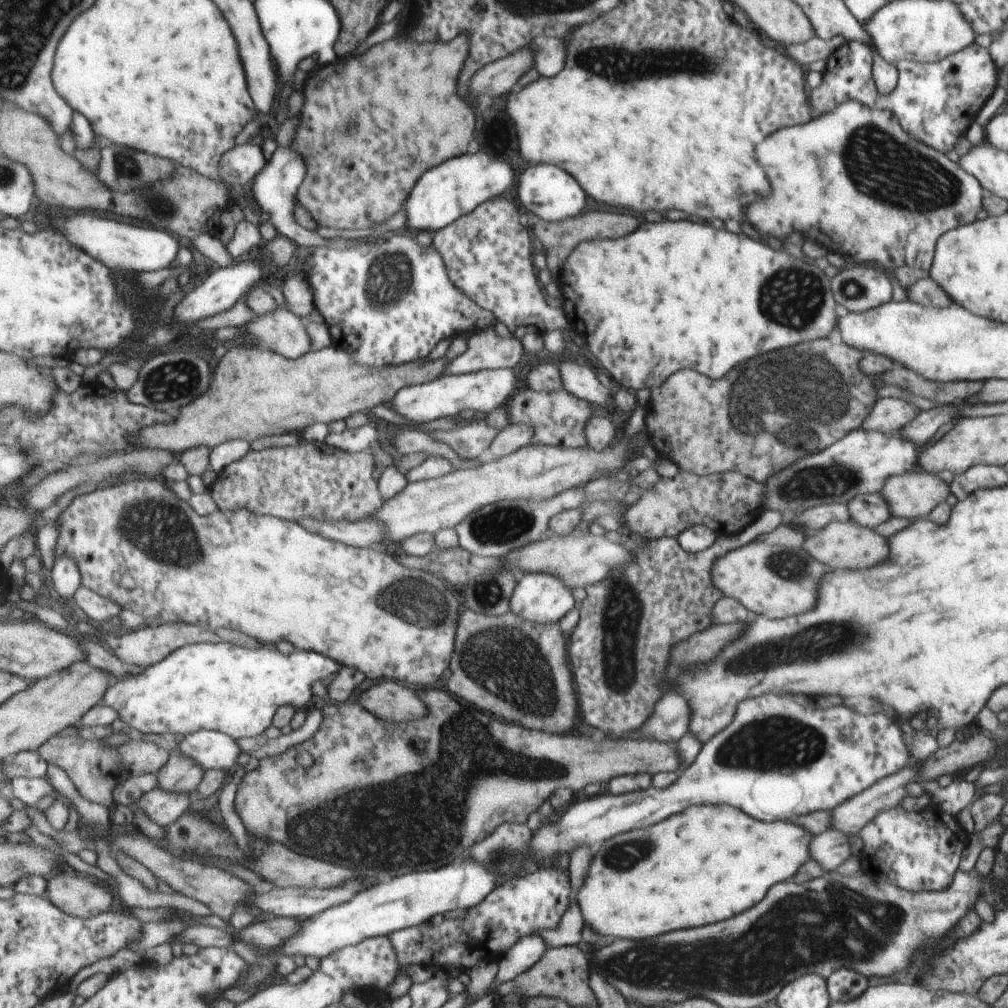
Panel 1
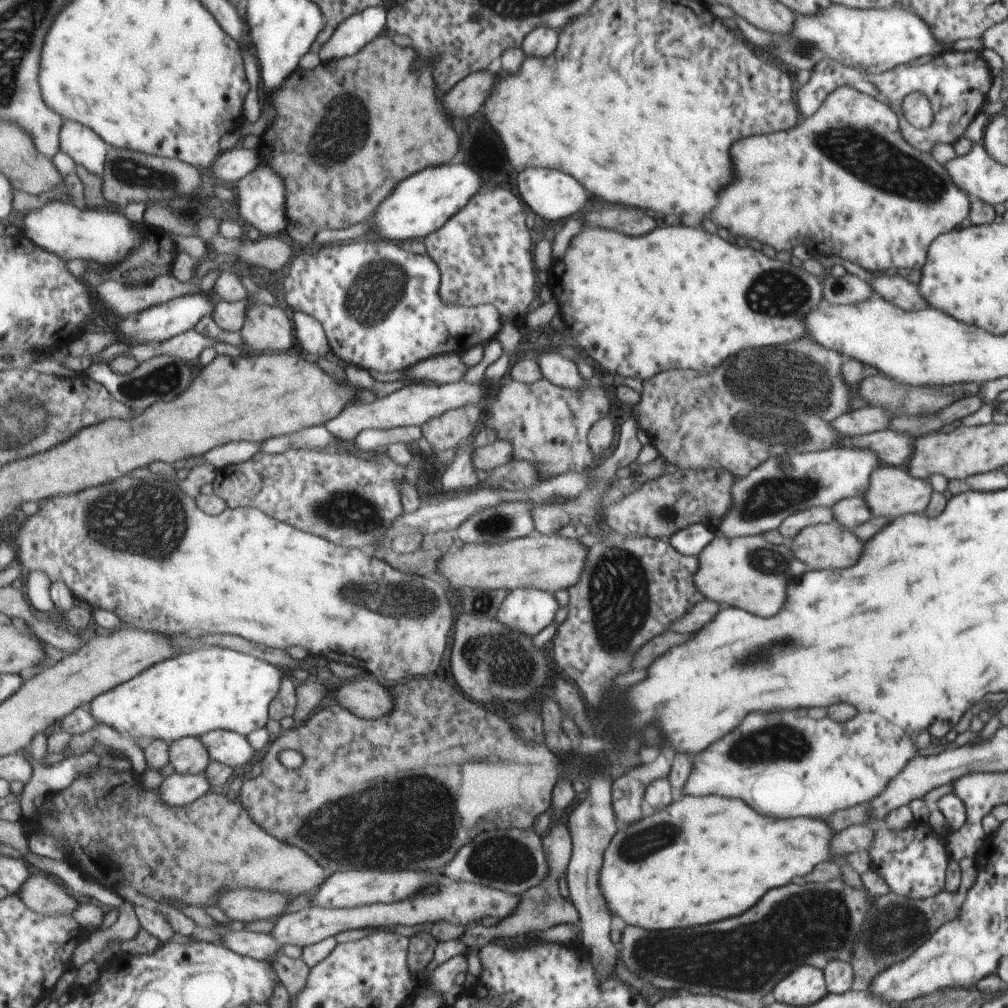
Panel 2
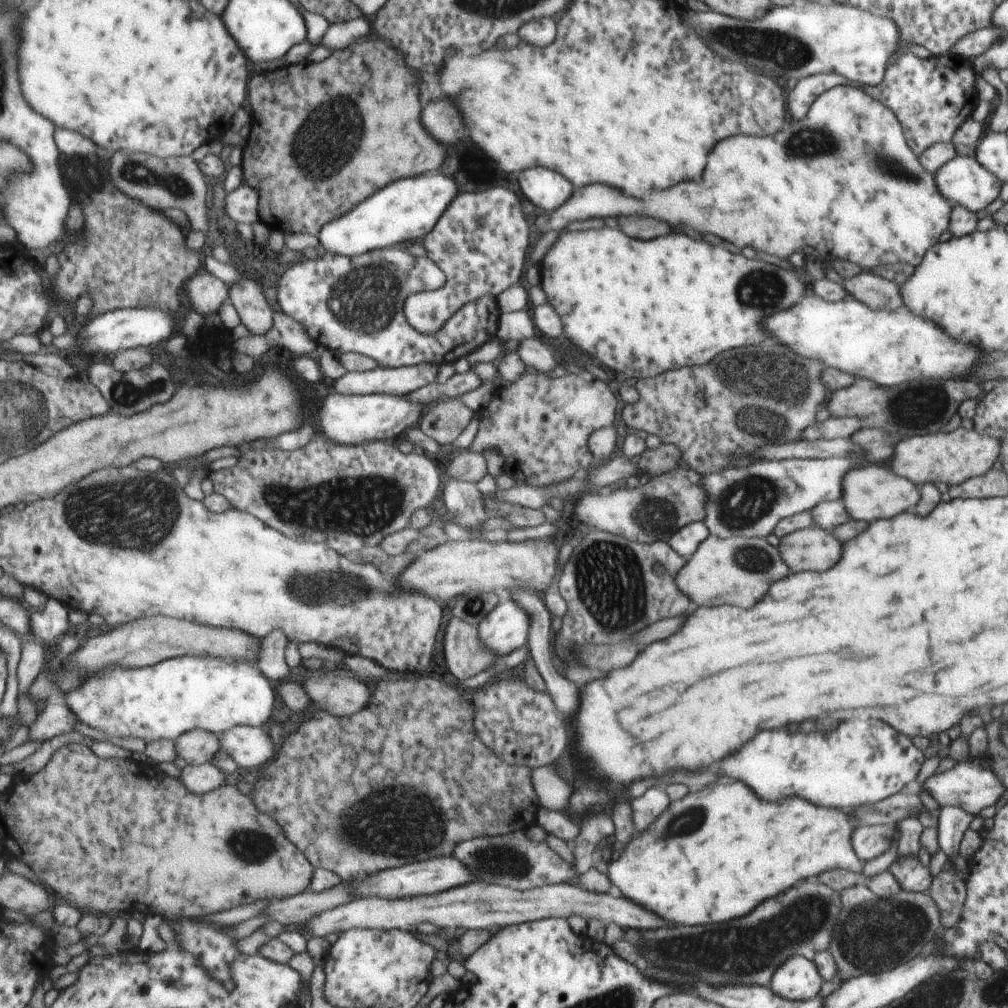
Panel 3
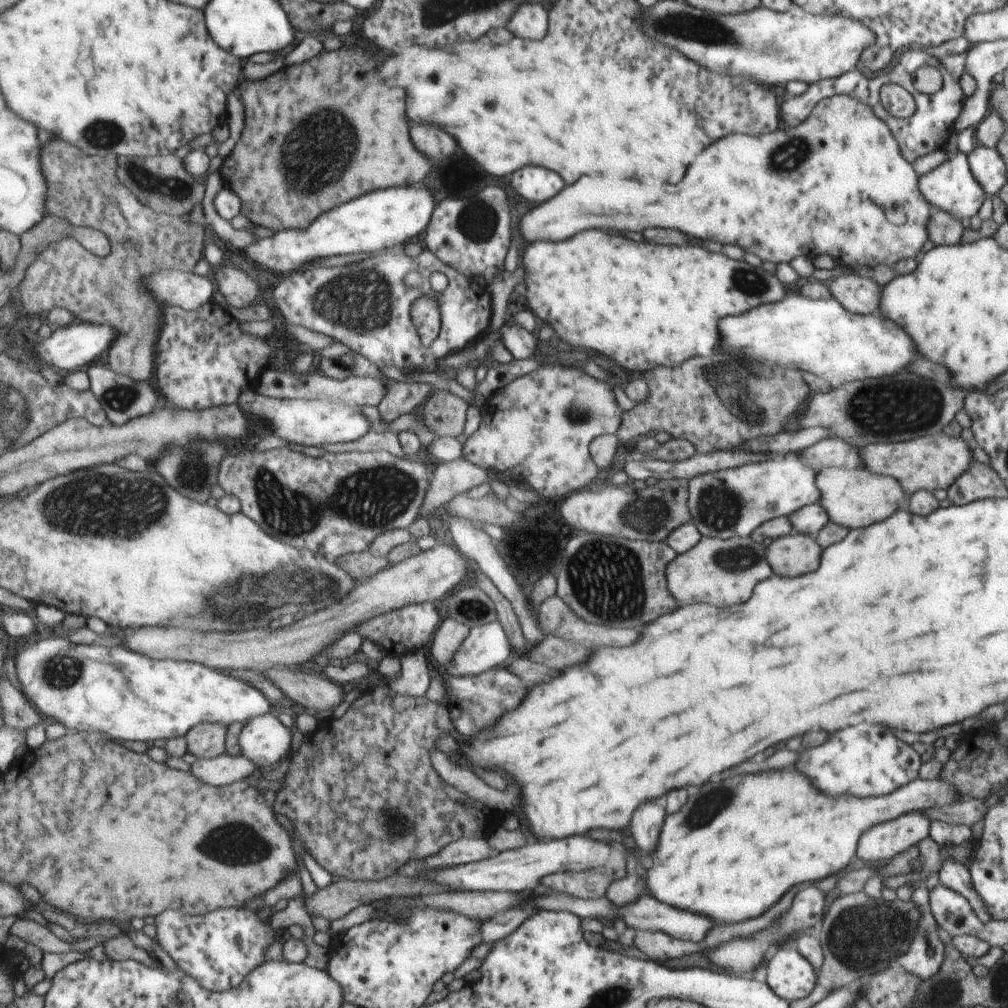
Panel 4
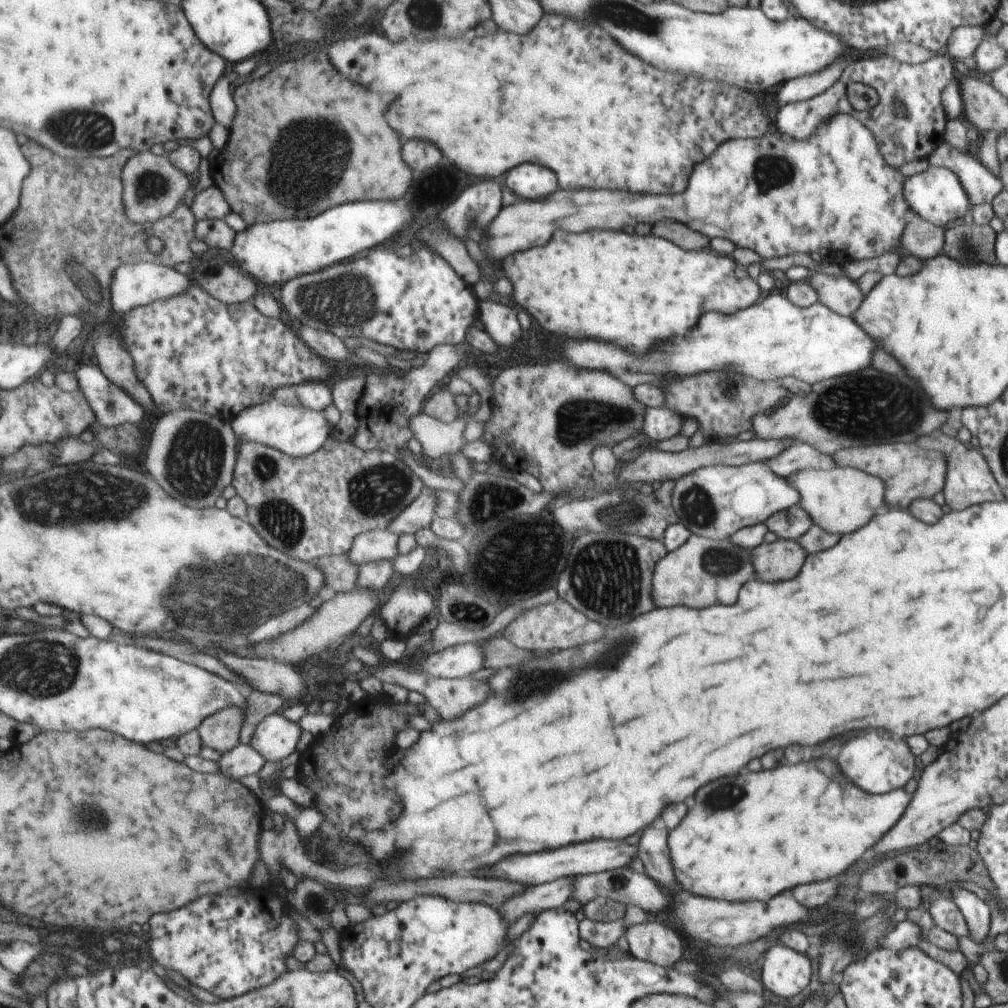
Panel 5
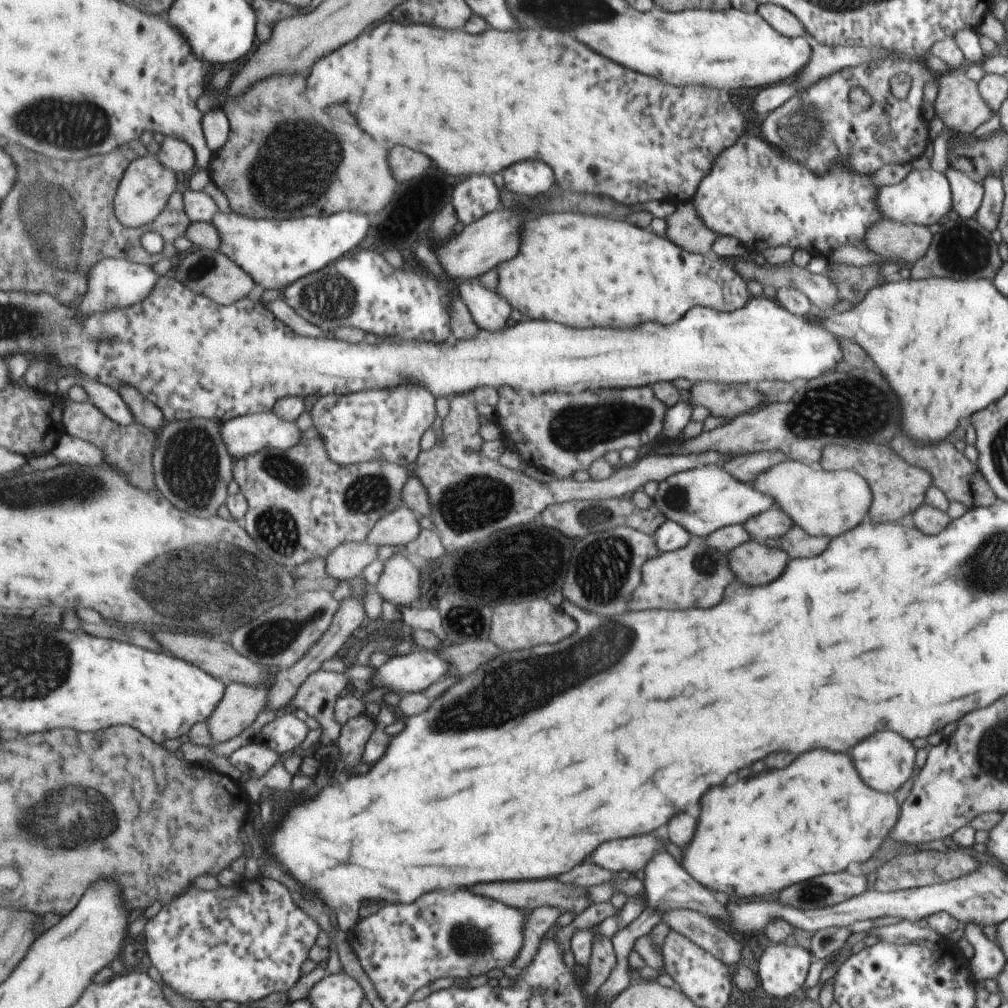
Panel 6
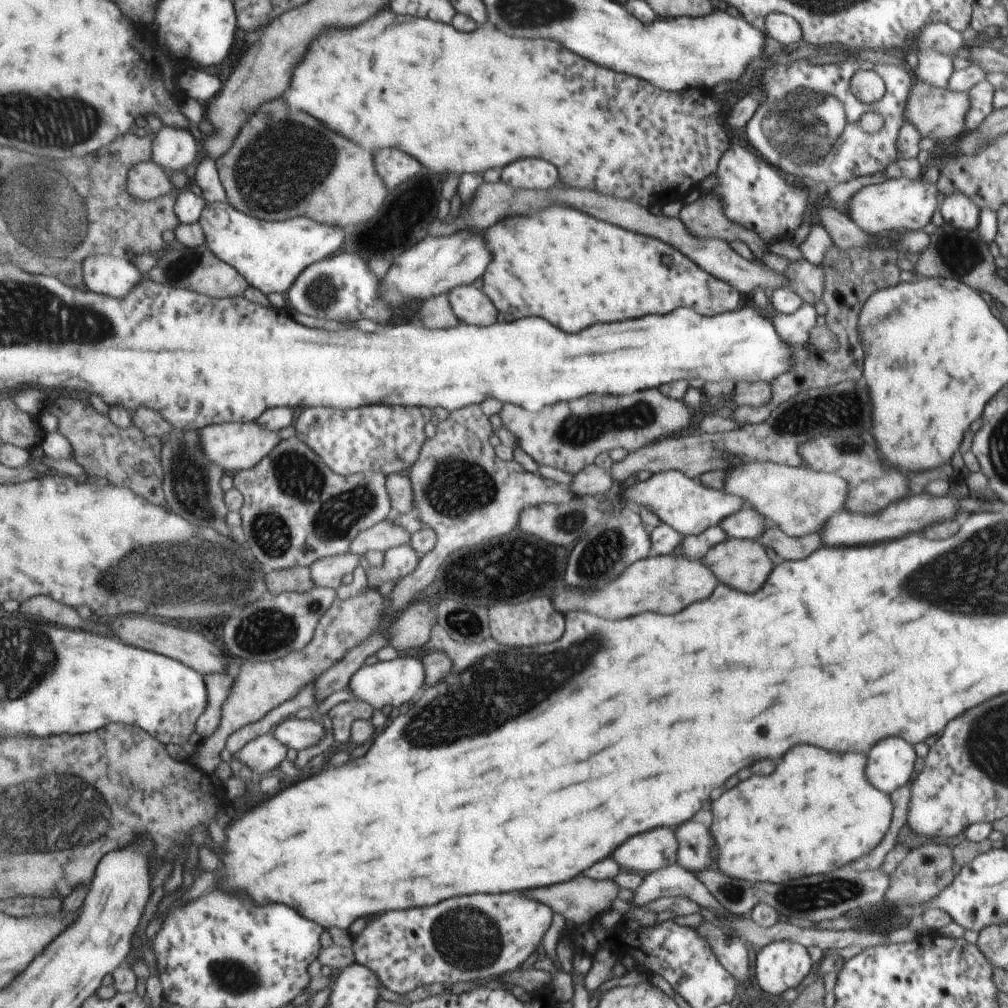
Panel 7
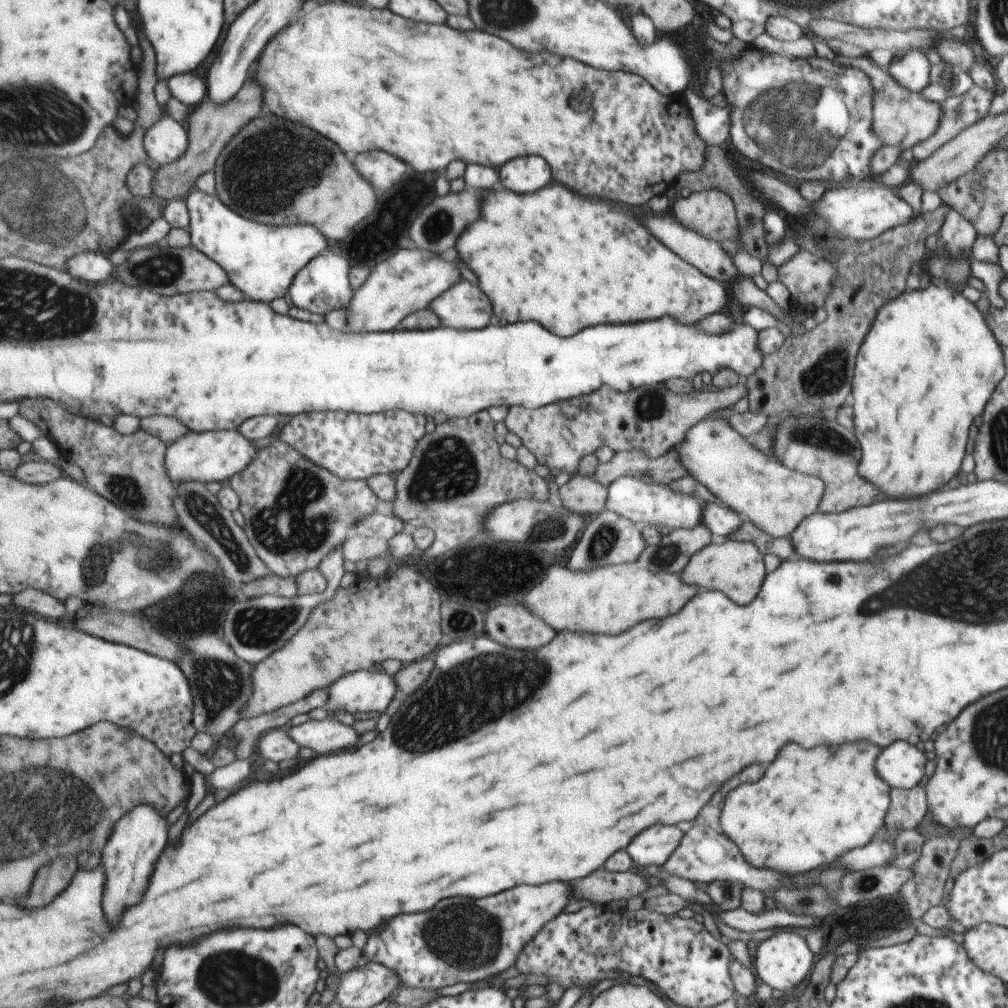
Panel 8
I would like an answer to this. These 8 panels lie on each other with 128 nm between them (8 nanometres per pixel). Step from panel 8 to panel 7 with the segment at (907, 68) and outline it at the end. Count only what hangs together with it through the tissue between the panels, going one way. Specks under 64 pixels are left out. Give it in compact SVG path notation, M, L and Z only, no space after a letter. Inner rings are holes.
M921 50L918 52L919 64L917 77L914 80L924 82L928 86L943 88L948 84L954 69L954 56L951 53L936 52L936 50Z

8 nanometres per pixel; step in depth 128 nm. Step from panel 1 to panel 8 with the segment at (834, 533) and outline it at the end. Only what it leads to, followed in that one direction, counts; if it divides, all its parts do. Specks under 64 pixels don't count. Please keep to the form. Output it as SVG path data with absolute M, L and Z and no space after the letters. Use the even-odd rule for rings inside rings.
M727 538L722 544L709 543L701 548L679 573L688 586L698 586L698 591L728 592L728 596L736 596L740 604L750 604L762 590L766 568L764 556L755 544Z

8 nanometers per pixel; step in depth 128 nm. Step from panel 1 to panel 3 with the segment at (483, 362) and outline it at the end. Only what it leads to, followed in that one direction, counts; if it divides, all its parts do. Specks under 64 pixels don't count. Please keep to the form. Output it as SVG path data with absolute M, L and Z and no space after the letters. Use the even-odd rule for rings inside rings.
M417 364L396 368L376 366L371 371L347 372L334 382L336 392L348 396L392 394L402 396L436 380L439 365Z

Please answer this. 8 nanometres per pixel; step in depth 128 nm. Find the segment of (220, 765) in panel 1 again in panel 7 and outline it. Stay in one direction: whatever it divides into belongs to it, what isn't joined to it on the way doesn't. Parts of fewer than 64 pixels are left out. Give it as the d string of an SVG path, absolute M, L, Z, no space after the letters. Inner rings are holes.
M287 717L275 728L274 736L289 748L299 751L316 746L326 736L326 728L320 720L314 718L300 720L297 717Z

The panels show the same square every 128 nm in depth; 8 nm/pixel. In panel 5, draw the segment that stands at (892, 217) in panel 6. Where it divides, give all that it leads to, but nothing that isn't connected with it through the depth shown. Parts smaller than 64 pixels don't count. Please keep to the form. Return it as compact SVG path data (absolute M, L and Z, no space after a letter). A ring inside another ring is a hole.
M930 165L924 172L914 174L904 180L904 198L910 206L910 211L924 218L926 222L947 228L955 222L962 220L970 206L968 193L960 184L959 176L952 169L946 167L935 167Z

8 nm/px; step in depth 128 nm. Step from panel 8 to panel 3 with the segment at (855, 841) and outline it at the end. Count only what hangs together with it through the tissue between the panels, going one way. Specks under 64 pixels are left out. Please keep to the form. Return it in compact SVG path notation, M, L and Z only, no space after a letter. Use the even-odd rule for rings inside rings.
M974 758L960 761L954 768L946 772L936 772L922 783L922 787L938 803L940 808L953 806L970 812L970 814L978 814L984 808L996 805L1002 794L1006 792L1004 784L998 780L990 763L983 763ZM718 782L714 786L708 786L696 794L688 794L682 800L676 800L670 804L670 808L660 814L656 818L656 822L652 826L648 826L640 836L634 836L630 840L630 844L624 846L624 852L618 850L614 860L604 866L604 870L610 878L615 893L619 893L624 898L640 904L642 908L654 912L656 916L664 918L666 922L672 924L688 924L688 926L698 926L698 924L718 924L718 922L726 922L732 918L740 918L744 914L748 914L750 910L754 910L762 900L776 896L780 892L784 892L786 888L794 886L798 880L804 880L808 876L818 876L823 872L830 872L831 870L844 869L852 872L860 872L864 868L865 861L863 861L858 854L854 854L852 850L852 835L856 830L856 824L852 824L852 813L846 813L840 808L818 808L812 806L804 800L786 800L784 804L770 804L770 802L762 802L754 796L754 792L744 786L742 782L736 784L728 784L728 782Z

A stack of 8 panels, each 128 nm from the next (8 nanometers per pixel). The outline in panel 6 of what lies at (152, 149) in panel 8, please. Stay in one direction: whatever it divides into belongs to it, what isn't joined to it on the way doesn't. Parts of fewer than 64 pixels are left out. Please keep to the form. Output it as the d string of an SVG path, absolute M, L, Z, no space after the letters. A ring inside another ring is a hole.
M172 136L161 137L160 143L158 157L166 168L174 170L180 176L190 174L196 168L198 156L192 144Z

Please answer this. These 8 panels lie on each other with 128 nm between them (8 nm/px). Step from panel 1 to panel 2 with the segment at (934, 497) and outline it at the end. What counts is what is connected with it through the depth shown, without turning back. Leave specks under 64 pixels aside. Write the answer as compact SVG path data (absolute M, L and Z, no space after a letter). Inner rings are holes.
M881 465L871 475L871 484L868 490L861 495L864 502L871 508L874 516L884 518L898 518L914 512L924 512L932 499L932 484L929 480L920 480L913 477L906 467Z

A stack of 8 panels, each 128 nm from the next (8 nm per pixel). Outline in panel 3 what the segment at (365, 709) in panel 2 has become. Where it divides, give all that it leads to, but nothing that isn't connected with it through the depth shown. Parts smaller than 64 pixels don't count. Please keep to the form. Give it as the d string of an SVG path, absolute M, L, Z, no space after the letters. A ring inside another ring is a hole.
M340 670L321 671L303 683L308 694L312 696L315 708L343 718L360 712L370 702L372 694L367 682Z

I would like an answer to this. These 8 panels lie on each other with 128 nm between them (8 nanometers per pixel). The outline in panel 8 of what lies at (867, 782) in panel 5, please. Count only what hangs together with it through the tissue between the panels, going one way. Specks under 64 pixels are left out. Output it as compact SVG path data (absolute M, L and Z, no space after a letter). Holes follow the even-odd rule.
M896 742L880 752L880 760L876 760L876 774L892 788L911 789L922 780L924 764L926 758L916 746Z

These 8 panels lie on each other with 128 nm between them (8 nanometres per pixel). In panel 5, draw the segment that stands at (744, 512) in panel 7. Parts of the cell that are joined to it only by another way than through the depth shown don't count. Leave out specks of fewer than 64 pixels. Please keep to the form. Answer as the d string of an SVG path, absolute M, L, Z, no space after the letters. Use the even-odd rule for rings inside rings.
M796 505L789 510L778 512L766 520L768 530L774 533L778 539L797 540L812 526L812 518L808 518L808 512Z

